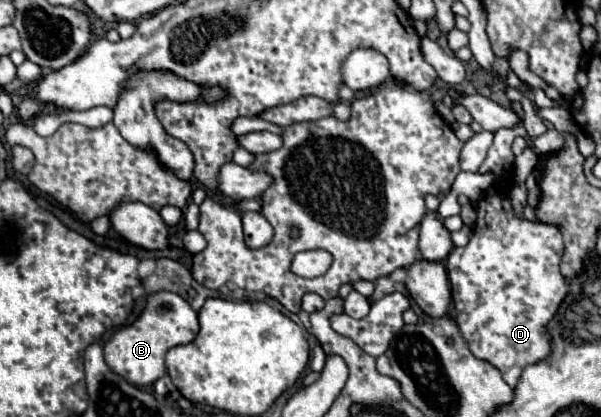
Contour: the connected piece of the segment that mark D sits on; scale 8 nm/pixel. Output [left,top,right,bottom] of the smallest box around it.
[445,181,567,373]

